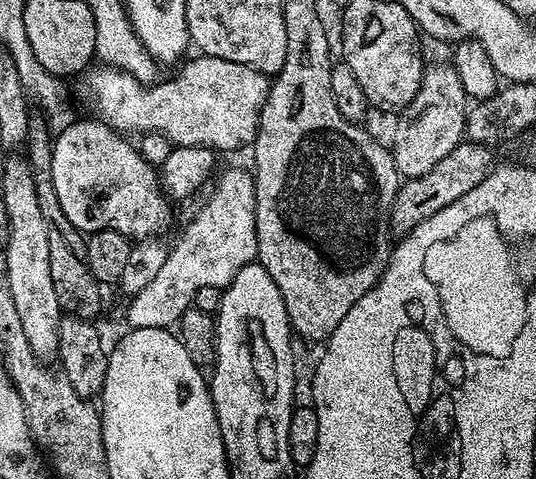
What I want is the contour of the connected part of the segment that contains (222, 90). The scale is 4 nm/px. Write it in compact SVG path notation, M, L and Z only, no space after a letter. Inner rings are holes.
M202 53L196 56L196 59L188 58L172 79L151 85L156 87L148 86L146 82L133 78L127 71L118 71L116 67L99 65L88 70L85 78L87 78L87 91L95 102L94 114L115 131L120 133L156 131L176 147L210 147L219 153L239 151L242 147L250 148L254 144L255 134L259 128L259 110L263 108L267 96L268 76L262 75L249 65L237 65L237 61L225 61L221 57Z

